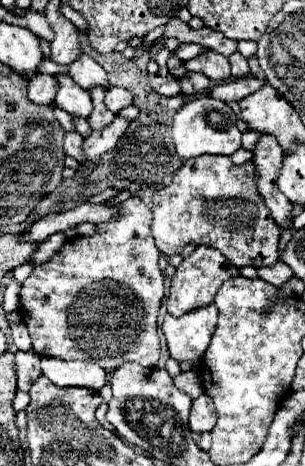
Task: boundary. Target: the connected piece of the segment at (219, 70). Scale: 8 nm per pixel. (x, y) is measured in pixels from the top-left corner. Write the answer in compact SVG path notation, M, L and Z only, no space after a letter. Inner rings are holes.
M208 49L204 55L196 57L196 59L190 59L184 63L184 67L188 71L198 71L198 73L204 73L208 79L216 79L216 81L224 81L230 77L230 63L228 63L228 57Z

